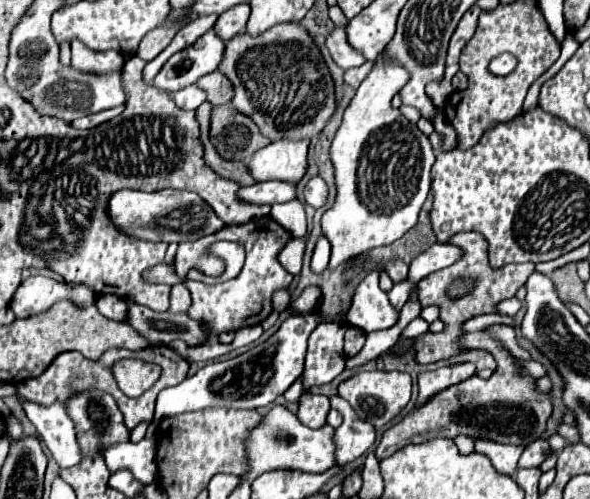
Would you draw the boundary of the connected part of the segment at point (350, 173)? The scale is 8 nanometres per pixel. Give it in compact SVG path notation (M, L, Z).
M379 56L375 60L373 72L361 82L357 94L345 108L343 122L333 138L329 156L331 156L333 170L335 170L337 196L335 196L335 204L321 218L323 234L327 236L333 248L331 262L329 262L329 266L333 268L337 268L339 264L343 264L345 260L357 254L363 254L377 246L393 244L395 240L399 240L407 230L411 230L417 224L419 210L429 194L431 166L435 162L433 149L436 154L442 151L442 137L434 131L427 138L399 110L391 108L391 98L401 90L401 86L405 86L405 82L407 82L407 72L393 62L389 64L383 62L383 56Z

